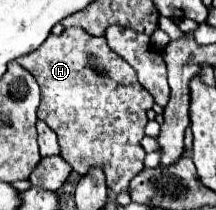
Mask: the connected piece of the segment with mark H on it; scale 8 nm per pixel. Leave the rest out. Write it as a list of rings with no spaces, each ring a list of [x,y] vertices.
[[[79,26],[65,28],[59,36],[49,36],[37,50],[17,58],[17,62],[29,70],[41,86],[41,106],[37,116],[55,130],[61,146],[61,158],[69,162],[73,170],[85,174],[91,166],[101,166],[107,178],[107,186],[119,194],[129,188],[129,180],[143,168],[145,150],[141,140],[145,138],[147,110],[153,108],[153,96],[139,84],[137,72],[113,50],[103,36],[85,34]]]

